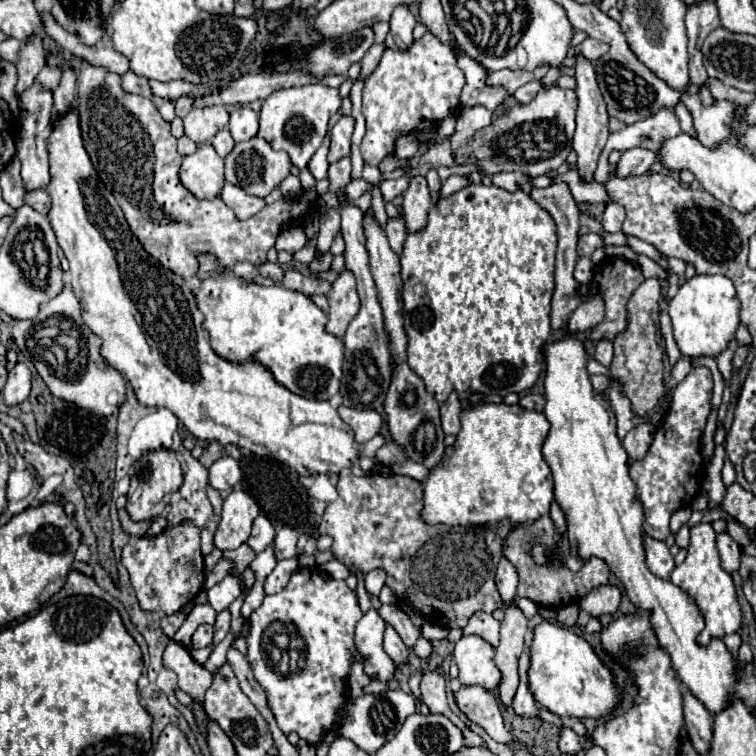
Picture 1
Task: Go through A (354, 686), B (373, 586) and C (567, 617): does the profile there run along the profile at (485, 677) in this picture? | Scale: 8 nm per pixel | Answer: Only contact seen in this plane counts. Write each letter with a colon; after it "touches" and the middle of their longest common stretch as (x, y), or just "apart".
A: apart
B: apart
C: apart

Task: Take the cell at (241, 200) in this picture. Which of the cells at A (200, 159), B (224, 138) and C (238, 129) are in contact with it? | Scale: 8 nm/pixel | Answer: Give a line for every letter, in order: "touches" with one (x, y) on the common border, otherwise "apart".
A: touches (221, 188)
B: apart
C: apart

